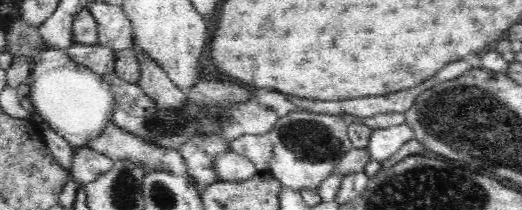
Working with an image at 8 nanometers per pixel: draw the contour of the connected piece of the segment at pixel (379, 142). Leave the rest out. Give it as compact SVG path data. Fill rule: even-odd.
M406 124L390 126L374 130L368 149L372 153L372 160L381 162L396 154L400 147L408 140L415 138L415 131Z

